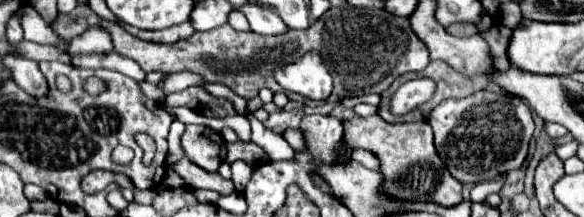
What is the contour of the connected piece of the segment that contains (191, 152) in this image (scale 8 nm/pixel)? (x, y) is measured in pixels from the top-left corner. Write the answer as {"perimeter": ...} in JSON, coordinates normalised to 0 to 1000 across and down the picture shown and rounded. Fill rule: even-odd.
{"perimeter":[[[318,576],[308,668],[315,714],[349,788],[373,788],[377,751],[387,733],[384,641],[349,576]]]}

